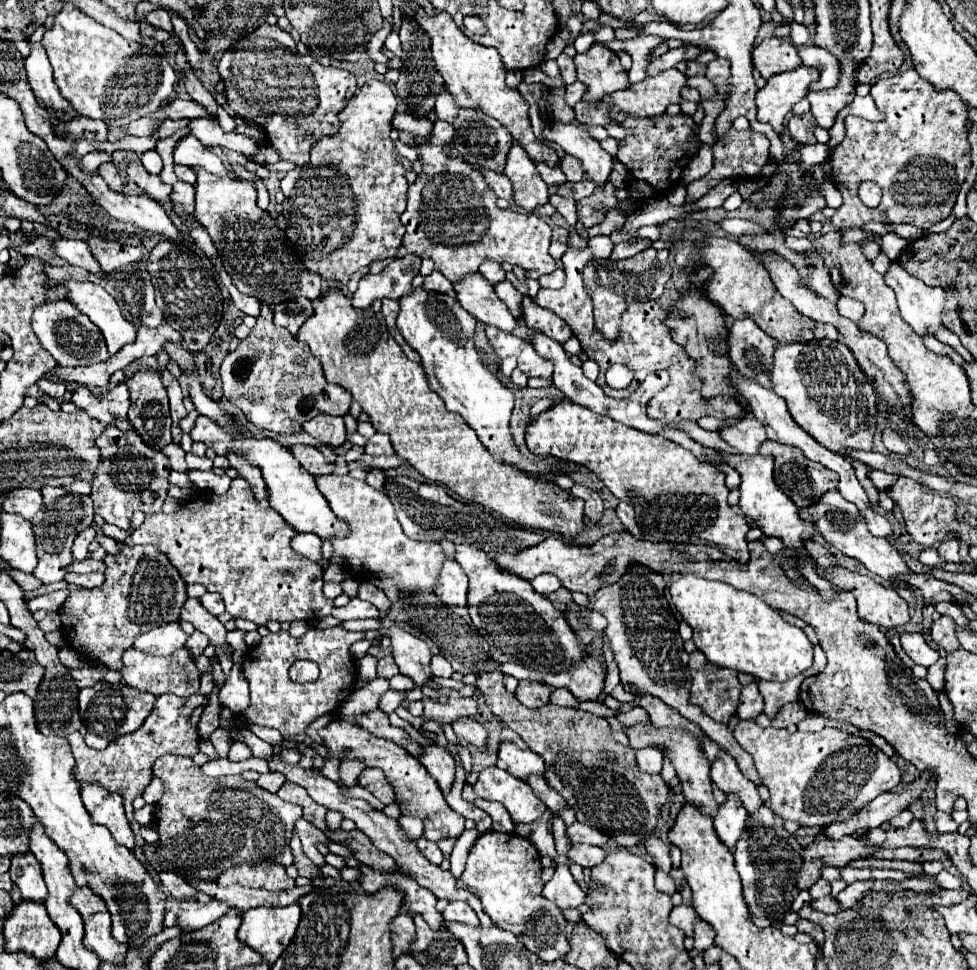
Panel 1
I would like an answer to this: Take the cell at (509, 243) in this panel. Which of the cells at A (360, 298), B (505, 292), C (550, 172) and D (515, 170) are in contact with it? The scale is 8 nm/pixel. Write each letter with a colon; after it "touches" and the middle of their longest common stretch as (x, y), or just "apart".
A: touches (410, 252)
B: apart
C: apart
D: touches (523, 210)

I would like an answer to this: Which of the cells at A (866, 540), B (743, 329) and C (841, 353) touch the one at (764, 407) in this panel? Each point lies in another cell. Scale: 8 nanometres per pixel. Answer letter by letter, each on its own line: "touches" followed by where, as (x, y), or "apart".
A: touches (860, 514)
B: touches (750, 378)
C: touches (801, 426)

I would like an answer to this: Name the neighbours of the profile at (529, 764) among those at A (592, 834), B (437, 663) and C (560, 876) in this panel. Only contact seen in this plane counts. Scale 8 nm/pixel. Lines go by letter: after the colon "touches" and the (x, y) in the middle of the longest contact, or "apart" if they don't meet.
A: apart
B: apart
C: apart

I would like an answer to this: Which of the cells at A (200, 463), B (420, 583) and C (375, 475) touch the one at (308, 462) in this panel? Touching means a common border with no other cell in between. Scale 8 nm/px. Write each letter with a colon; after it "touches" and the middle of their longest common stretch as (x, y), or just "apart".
A: apart
B: touches (324, 474)
C: apart

